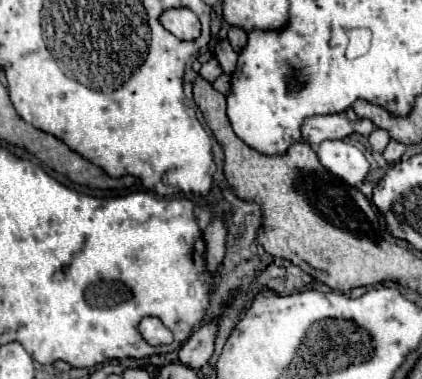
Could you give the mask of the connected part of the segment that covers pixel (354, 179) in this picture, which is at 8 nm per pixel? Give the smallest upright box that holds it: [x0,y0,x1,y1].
[318,141,370,187]

